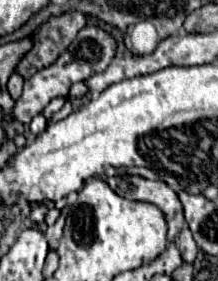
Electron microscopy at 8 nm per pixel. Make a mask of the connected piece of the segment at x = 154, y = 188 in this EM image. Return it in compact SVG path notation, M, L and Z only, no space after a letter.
M113 176L113 178L107 178L107 184L111 186L113 192L117 192L123 198L151 202L159 206L167 218L169 240L177 238L179 230L185 224L183 206L179 202L179 196L165 182L145 180L141 176Z

